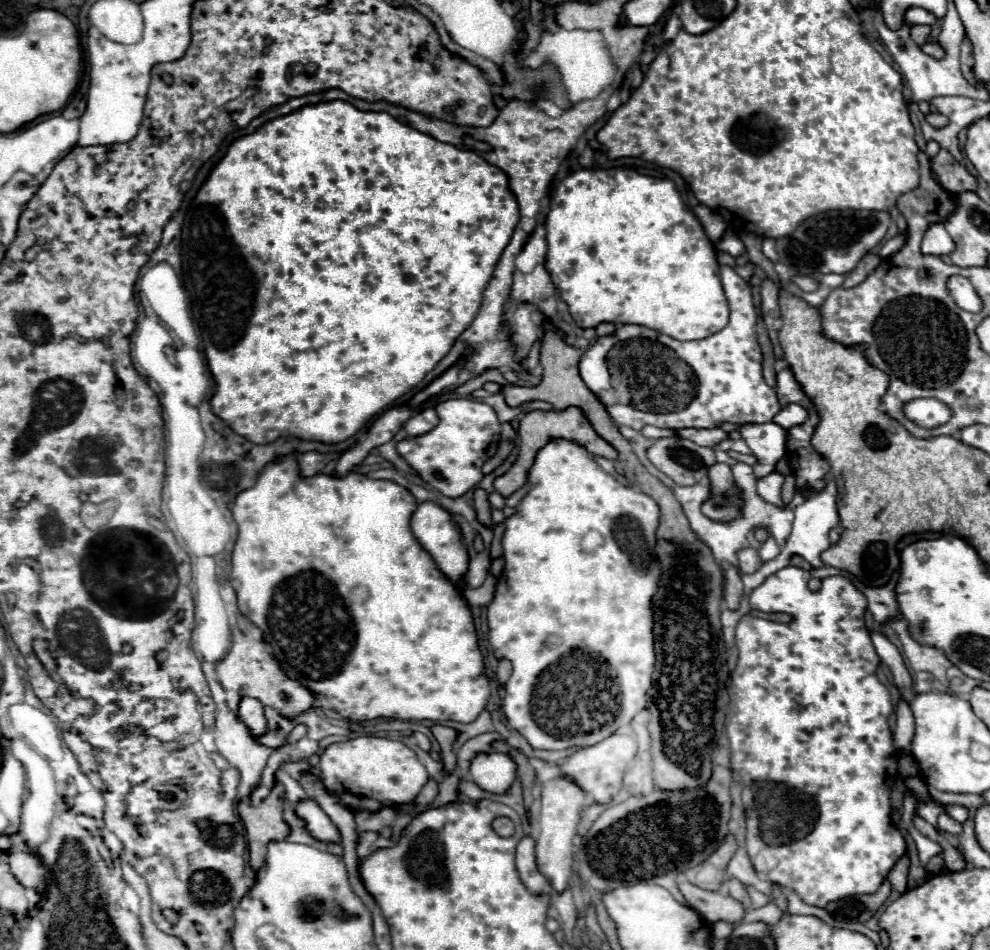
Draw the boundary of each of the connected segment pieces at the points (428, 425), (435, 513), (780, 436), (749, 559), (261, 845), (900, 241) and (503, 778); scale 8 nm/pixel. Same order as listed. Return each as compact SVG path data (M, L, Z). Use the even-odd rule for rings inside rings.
M428 407L428 409L412 415L404 423L404 429L406 429L406 433L410 437L418 437L418 435L424 435L424 433L432 431L436 425L438 425L438 413L432 407Z
M424 501L418 505L416 513L412 515L412 531L416 535L416 539L420 541L420 545L434 557L436 565L440 567L440 571L456 585L462 585L462 575L468 569L468 551L466 551L466 543L460 535L460 529L456 525L456 521L452 519L452 515L442 509L440 505L436 505L434 501Z
M762 423L762 425L742 425L740 433L748 443L748 447L752 449L752 455L758 459L754 465L754 475L772 473L776 459L784 455L786 431L776 423Z
M744 549L738 553L738 567L742 573L754 573L762 565L756 549Z
M274 781L270 795L258 805L238 803L238 813L244 821L250 849L250 865L258 871L266 859L268 841L282 841L288 837L290 829L282 819L282 803L284 803L284 785Z
M896 235L894 239L886 241L886 243L884 243L884 247L882 247L882 251L880 251L880 257L890 257L892 253L896 253L896 251L904 245L904 241L906 241L906 237L904 237L904 235Z
M478 753L470 761L474 783L488 793L508 793L516 779L516 763L506 753Z

